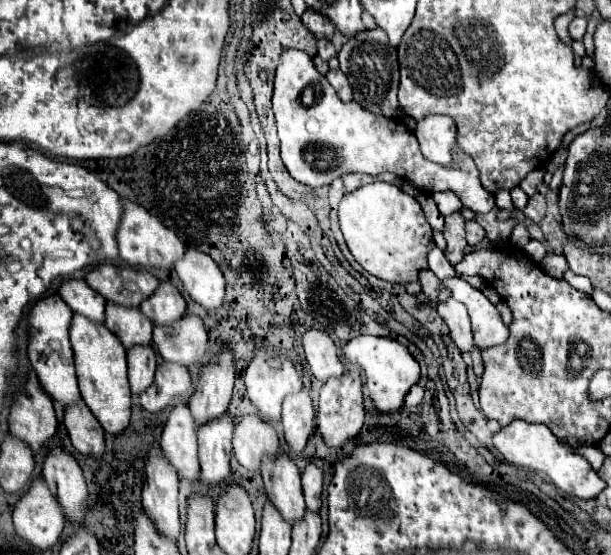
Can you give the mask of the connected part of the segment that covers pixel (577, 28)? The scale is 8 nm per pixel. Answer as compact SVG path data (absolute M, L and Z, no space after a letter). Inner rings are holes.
M576 17L576 19L570 23L570 35L572 35L572 39L578 39L578 41L582 41L584 33L586 33L586 19L580 19L580 17Z

